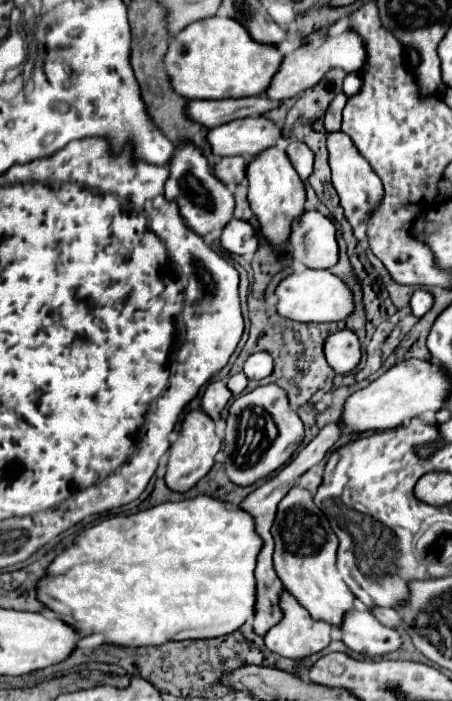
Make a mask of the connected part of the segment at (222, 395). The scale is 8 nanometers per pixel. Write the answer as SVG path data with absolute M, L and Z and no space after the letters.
M224 380L212 382L212 384L208 384L208 388L204 390L202 410L204 410L212 420L220 420L224 408L228 406L228 400L230 400L230 398L232 398L232 392L226 388Z

